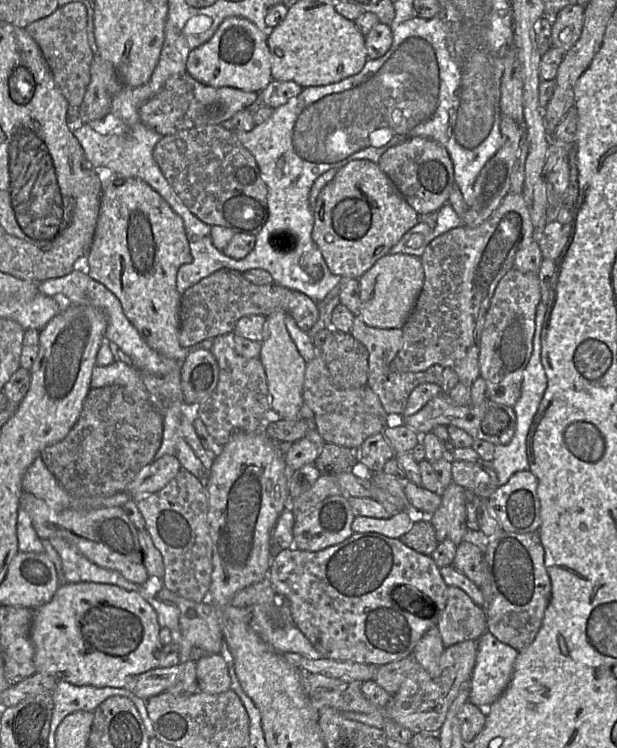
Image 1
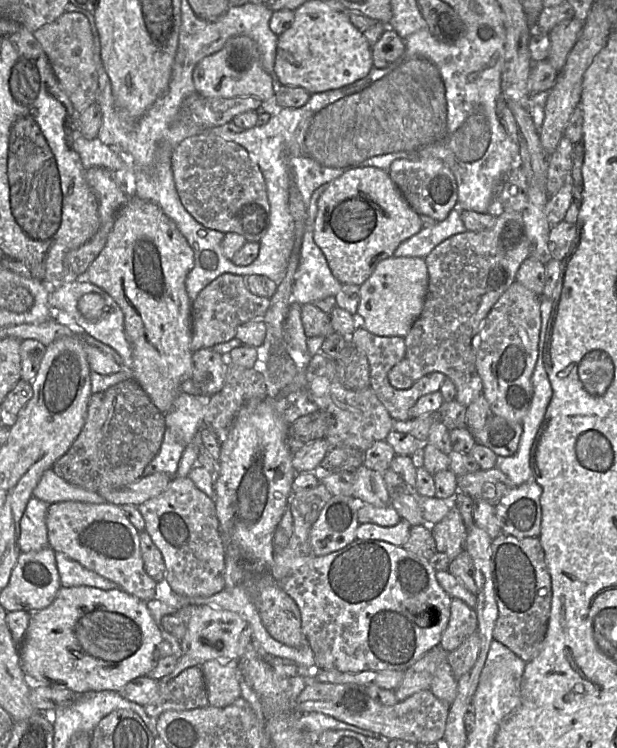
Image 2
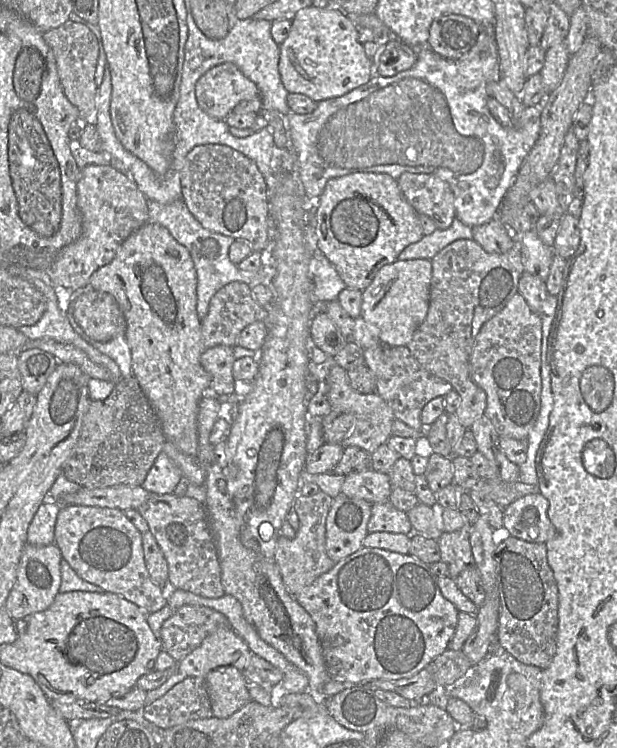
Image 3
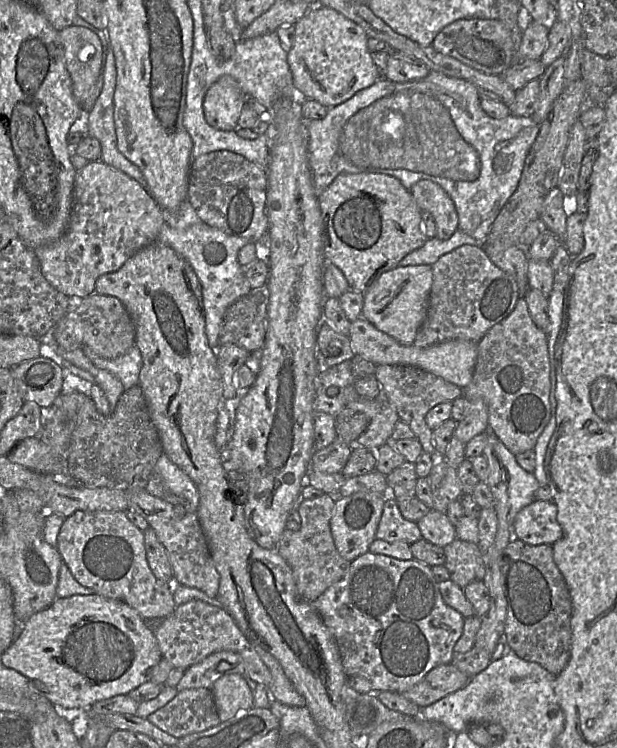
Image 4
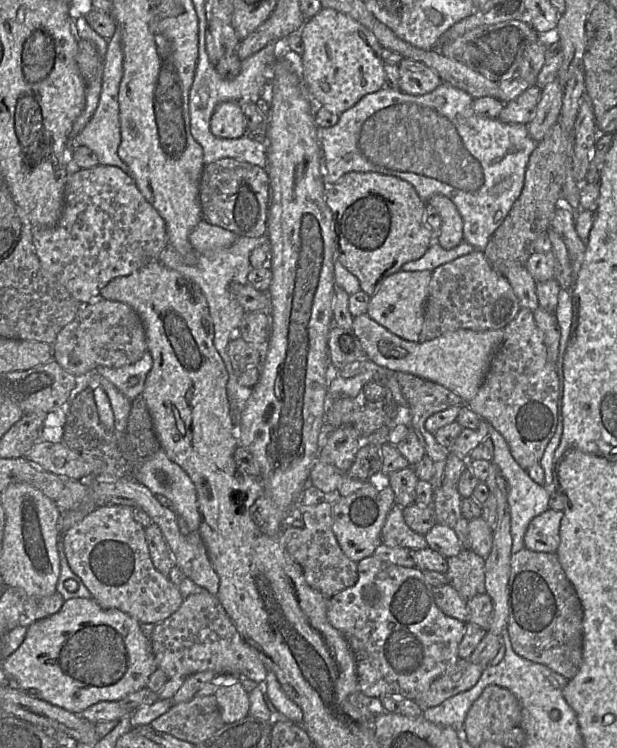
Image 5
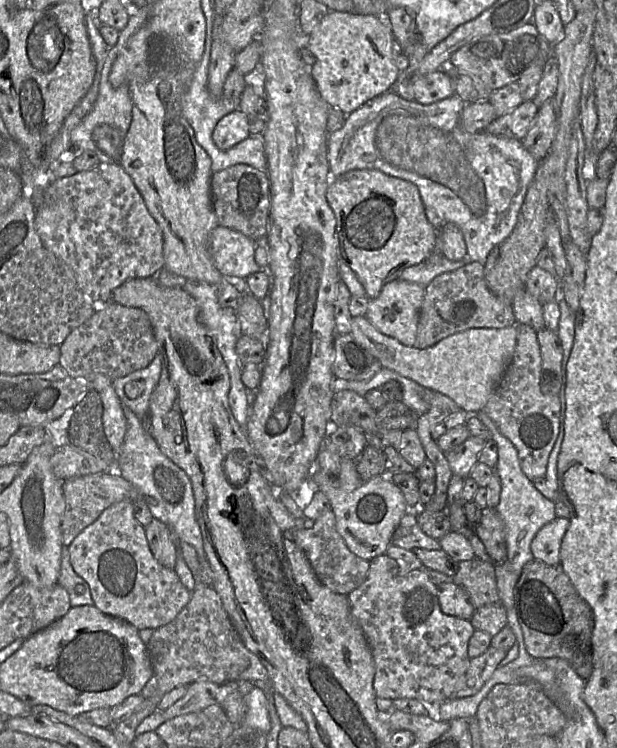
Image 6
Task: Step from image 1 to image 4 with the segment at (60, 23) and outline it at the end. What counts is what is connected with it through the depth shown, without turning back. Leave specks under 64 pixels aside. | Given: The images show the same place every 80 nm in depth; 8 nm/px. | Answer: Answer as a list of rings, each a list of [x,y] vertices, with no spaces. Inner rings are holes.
[[[71,25],[59,30],[59,38],[64,50],[64,58],[67,70],[72,80],[73,95],[82,108],[82,119],[85,111],[90,111],[91,92],[97,81],[102,62],[102,45],[98,36],[90,29]]]

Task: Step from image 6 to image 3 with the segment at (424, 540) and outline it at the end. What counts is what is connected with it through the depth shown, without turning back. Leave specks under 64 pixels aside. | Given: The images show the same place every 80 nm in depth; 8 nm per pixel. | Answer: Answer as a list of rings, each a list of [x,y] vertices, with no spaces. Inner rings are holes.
[[[389,499],[385,502],[372,504],[367,530],[368,533],[401,533],[410,538],[414,532],[406,513],[395,508]]]

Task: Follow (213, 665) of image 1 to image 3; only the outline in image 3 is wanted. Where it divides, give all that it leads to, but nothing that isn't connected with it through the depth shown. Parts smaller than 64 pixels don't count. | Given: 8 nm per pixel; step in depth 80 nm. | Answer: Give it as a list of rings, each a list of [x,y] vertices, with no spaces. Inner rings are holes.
[[[223,666],[210,671],[205,682],[213,716],[228,718],[251,701],[248,680],[237,668]]]

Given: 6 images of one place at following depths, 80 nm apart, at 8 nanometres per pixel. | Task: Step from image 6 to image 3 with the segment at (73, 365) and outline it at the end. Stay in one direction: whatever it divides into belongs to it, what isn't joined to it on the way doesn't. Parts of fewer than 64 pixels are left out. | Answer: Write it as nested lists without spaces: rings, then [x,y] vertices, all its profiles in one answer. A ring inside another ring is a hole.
[[[84,289],[75,299],[70,299],[77,324],[92,340],[107,342],[119,334],[126,334],[126,319],[115,298],[106,292]]]

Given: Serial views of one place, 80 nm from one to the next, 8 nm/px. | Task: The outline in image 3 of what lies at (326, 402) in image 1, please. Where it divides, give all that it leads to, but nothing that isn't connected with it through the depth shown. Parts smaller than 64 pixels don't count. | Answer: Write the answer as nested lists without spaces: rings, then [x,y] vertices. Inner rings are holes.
[[[338,364],[334,365],[326,378],[327,397],[332,411],[342,411],[354,417],[354,425],[349,435],[342,441],[342,447],[355,446],[372,454],[380,445],[386,443],[392,434],[395,420],[391,408],[376,392],[362,394],[355,391],[349,384],[346,371]]]

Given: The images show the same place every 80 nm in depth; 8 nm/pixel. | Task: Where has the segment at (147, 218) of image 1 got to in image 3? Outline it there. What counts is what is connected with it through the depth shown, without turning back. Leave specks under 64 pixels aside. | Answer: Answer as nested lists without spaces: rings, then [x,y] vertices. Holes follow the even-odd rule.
[[[151,221],[132,233],[122,243],[115,258],[96,270],[90,278],[92,288],[112,295],[125,316],[133,377],[159,418],[166,441],[193,458],[198,451],[199,402],[209,392],[211,384],[210,375],[200,364],[200,356],[207,348],[203,343],[201,319],[197,312],[197,280],[188,249],[165,227]]]

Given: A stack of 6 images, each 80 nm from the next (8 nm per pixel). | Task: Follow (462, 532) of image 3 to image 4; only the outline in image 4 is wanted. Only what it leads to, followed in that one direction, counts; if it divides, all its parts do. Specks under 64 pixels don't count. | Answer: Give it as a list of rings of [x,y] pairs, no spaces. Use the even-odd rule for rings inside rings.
[[[456,538],[443,551],[444,566],[450,574],[450,580],[460,588],[463,589],[472,581],[484,579],[486,556],[477,544]]]

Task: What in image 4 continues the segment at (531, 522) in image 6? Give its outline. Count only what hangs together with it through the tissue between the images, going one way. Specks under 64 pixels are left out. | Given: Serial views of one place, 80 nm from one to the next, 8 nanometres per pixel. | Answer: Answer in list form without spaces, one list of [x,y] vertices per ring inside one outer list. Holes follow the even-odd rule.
[[[555,391],[550,392],[551,420],[539,436],[534,447],[535,453],[535,470],[532,473],[522,469],[513,455],[505,445],[495,436],[494,452],[496,458],[501,462],[507,474],[508,484],[508,502],[509,502],[509,519],[512,526],[517,513],[525,506],[531,504],[535,500],[535,492],[543,486],[546,479],[543,456],[545,455],[548,443],[555,429],[555,415],[557,401]]]

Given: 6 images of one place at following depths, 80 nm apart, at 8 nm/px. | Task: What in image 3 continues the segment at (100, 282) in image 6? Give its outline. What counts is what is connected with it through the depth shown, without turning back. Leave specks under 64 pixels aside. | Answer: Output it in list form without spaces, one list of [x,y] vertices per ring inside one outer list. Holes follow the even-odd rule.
[[[88,165],[81,169],[77,183],[77,204],[82,216],[82,233],[73,243],[64,247],[46,271],[49,281],[58,291],[67,294],[84,290],[90,283],[92,274],[109,264],[116,256],[122,243],[136,230],[150,222],[148,199],[135,182],[112,165]]]

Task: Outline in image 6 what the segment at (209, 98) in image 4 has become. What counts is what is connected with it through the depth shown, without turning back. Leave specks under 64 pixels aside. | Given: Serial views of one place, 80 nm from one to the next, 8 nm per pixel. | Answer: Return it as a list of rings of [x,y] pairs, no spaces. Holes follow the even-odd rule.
[[[239,108],[222,117],[213,131],[213,140],[221,150],[228,150],[250,137],[250,121]]]

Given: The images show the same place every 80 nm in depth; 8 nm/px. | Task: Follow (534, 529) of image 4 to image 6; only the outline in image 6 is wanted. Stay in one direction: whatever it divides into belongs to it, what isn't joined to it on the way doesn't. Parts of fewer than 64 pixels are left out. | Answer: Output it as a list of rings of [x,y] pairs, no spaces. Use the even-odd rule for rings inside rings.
[[[556,517],[537,532],[531,542],[535,559],[548,565],[560,564],[560,547],[569,523],[567,518]]]

